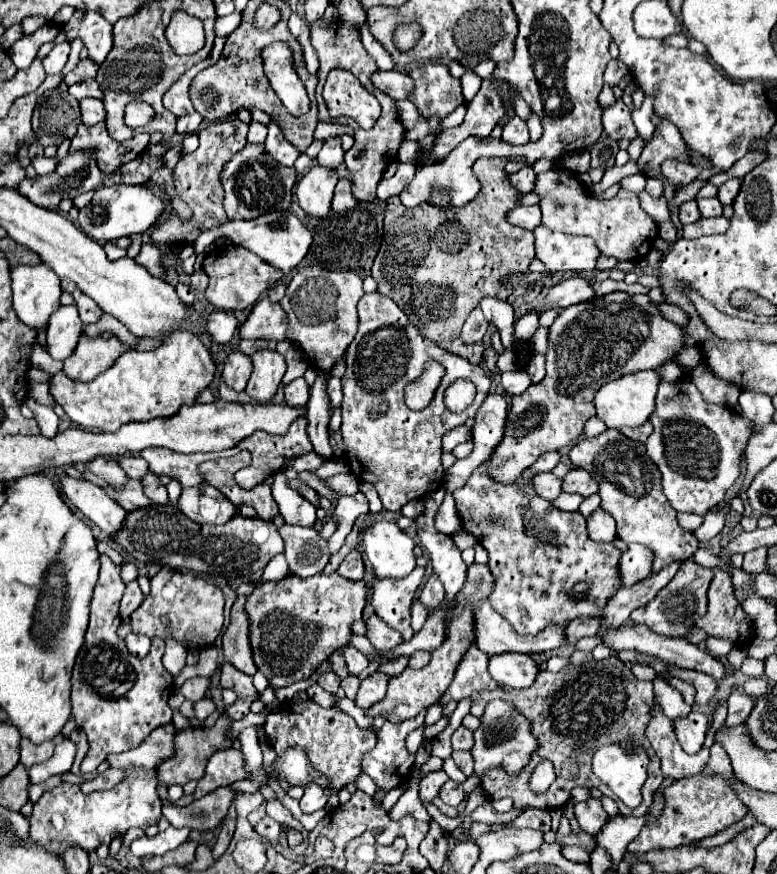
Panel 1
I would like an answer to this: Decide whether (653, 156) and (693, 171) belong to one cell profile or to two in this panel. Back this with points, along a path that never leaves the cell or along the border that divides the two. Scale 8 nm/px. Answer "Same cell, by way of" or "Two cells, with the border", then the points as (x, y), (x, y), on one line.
Two cells, with the border (676, 191), (673, 185), (663, 178), (661, 164), (665, 160), (691, 163)

